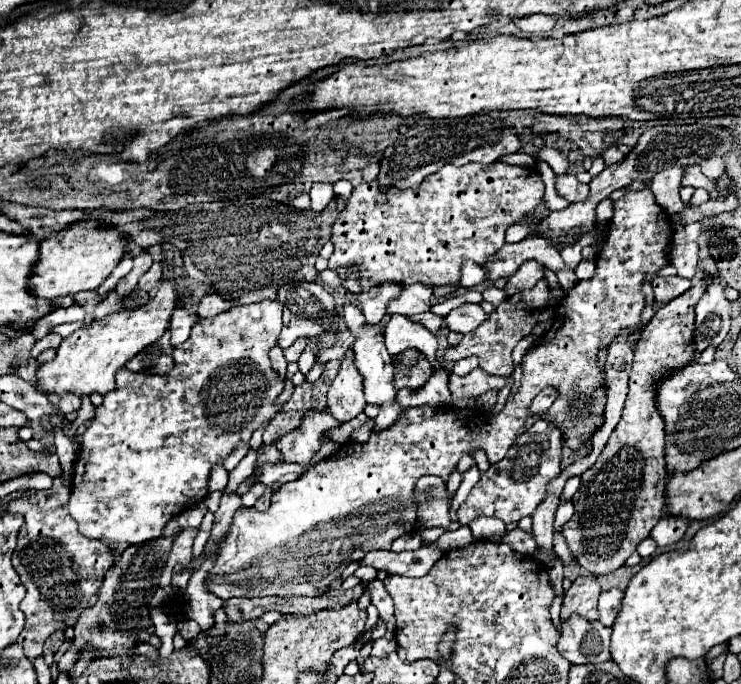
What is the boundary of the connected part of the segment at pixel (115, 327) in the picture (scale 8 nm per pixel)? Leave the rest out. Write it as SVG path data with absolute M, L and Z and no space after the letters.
M162 279L156 295L142 307L122 309L104 319L92 321L76 329L70 337L62 339L54 361L40 365L38 369L38 391L64 395L68 391L76 395L90 395L92 391L108 393L114 389L114 373L122 369L138 351L158 341L170 325L170 315L178 307L180 295L168 279Z

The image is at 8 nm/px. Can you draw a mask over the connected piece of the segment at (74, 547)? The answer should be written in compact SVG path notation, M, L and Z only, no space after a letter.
M58 475L50 489L34 491L28 499L12 501L8 507L10 513L22 513L26 517L22 531L18 533L12 565L28 589L20 603L20 609L26 615L26 627L16 643L30 661L42 655L42 645L54 631L74 627L80 611L94 605L102 577L116 561L114 551L106 543L80 535L76 521L72 521L68 513L68 497L70 485Z

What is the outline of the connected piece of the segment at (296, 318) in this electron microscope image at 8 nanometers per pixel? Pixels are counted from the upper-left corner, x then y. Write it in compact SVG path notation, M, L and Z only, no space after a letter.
M290 283L290 285L282 285L278 289L278 297L276 297L282 307L284 307L284 327L280 331L280 337L278 337L278 345L280 347L290 347L296 339L304 337L308 341L314 341L316 339L316 351L314 351L314 357L316 357L316 363L314 367L310 369L310 373L306 375L306 381L316 381L322 371L324 371L324 365L326 363L320 363L318 361L318 355L320 351L324 349L330 349L336 345L338 341L338 335L340 335L340 315L343 311L341 305L336 304L334 297L328 293L328 289L324 289L322 285L318 283Z

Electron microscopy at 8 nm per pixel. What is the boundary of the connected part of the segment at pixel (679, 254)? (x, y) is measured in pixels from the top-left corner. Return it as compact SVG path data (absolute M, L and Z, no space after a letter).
M682 243L672 249L672 261L670 261L678 275L692 279L696 273L696 263L698 263L698 243Z

